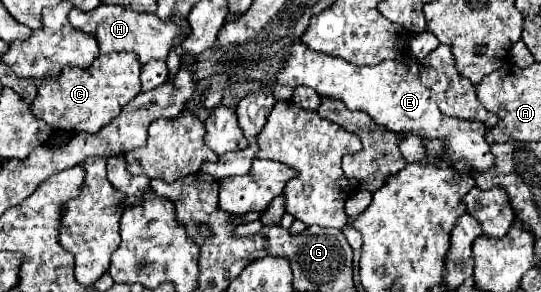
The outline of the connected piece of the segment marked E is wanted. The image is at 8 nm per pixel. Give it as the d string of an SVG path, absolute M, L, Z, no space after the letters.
M293 43L287 57L283 59L283 69L275 75L275 83L289 87L311 87L321 97L339 99L351 111L369 113L377 125L387 127L403 135L399 143L401 155L407 163L417 163L427 159L425 141L439 139L445 145L443 159L455 163L465 161L471 171L487 171L493 167L495 159L491 147L485 141L485 125L479 121L461 121L455 117L445 117L437 107L437 95L419 81L419 67L409 55L401 55L393 61L383 61L379 65L355 67L339 57L323 55L311 51L303 43Z

